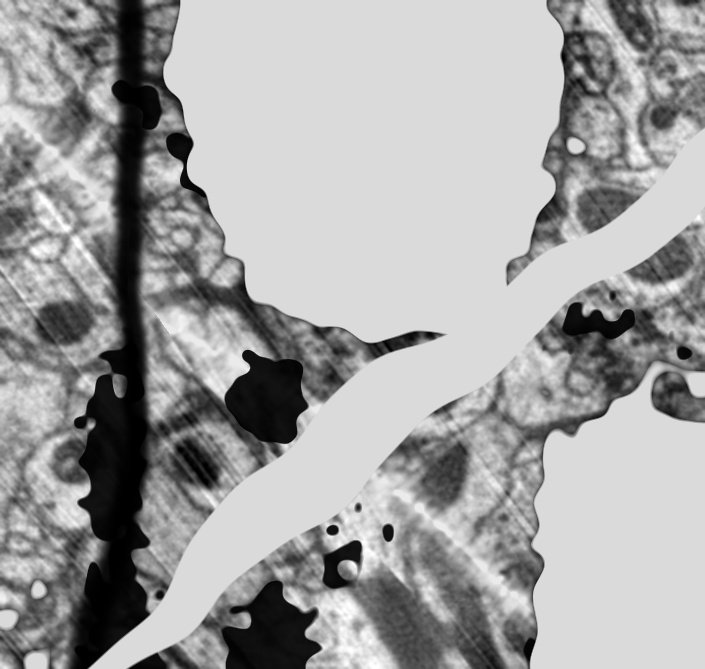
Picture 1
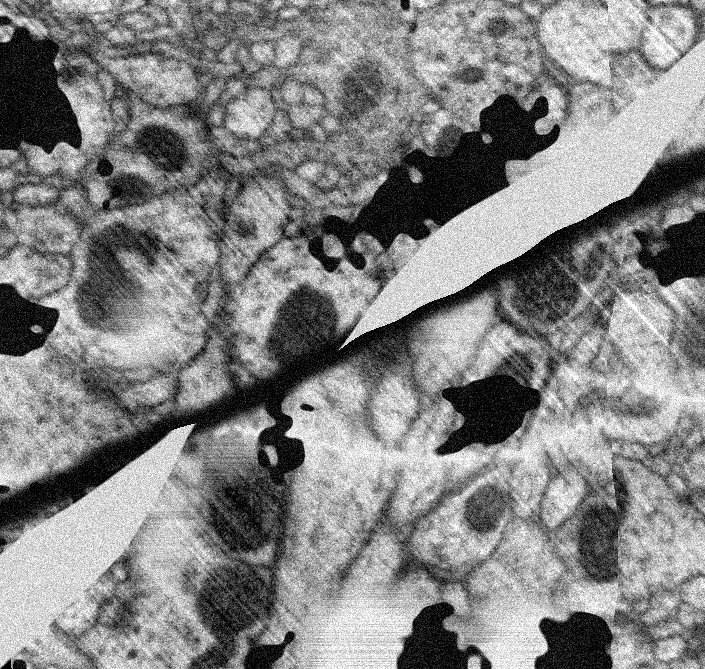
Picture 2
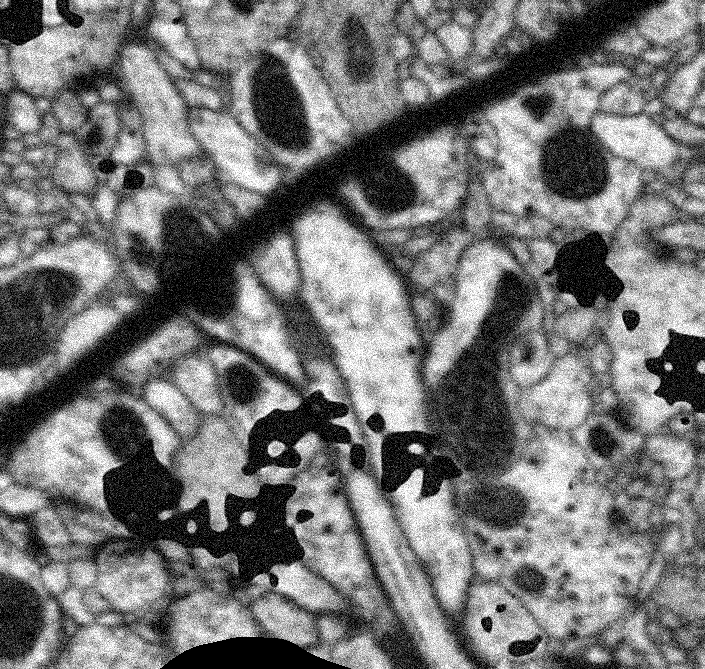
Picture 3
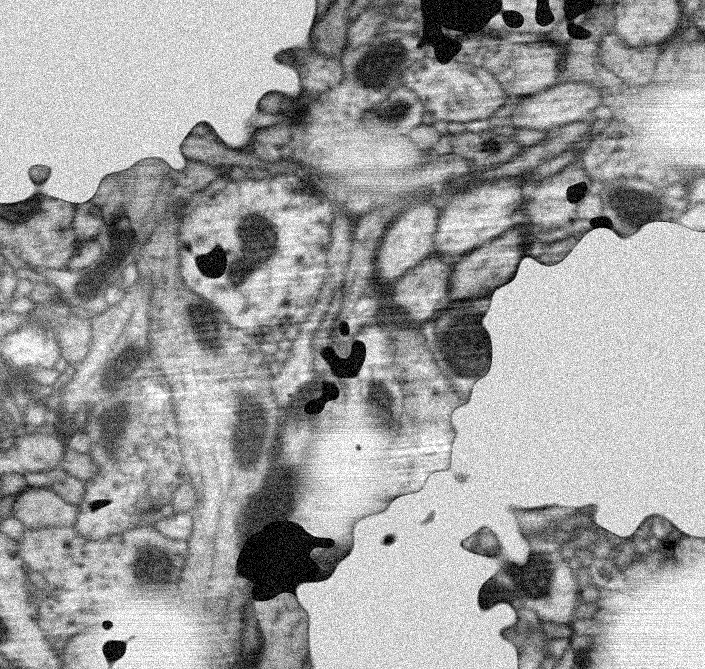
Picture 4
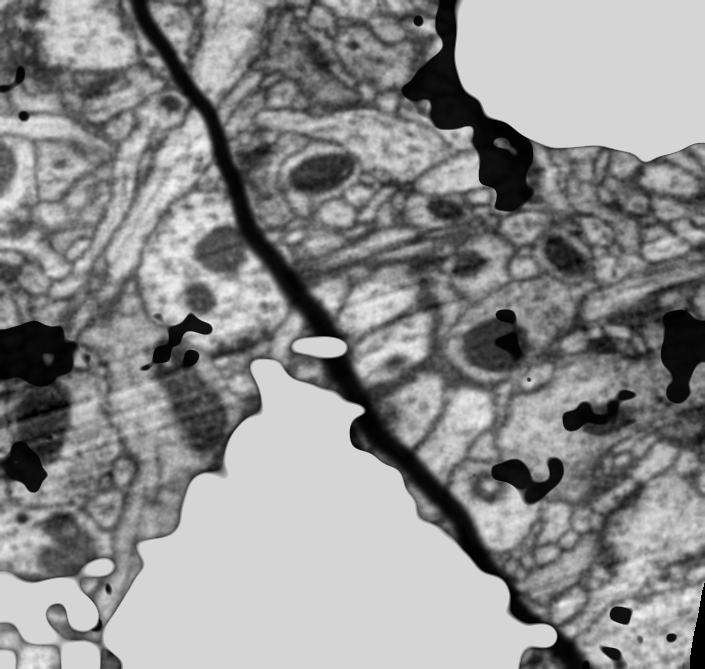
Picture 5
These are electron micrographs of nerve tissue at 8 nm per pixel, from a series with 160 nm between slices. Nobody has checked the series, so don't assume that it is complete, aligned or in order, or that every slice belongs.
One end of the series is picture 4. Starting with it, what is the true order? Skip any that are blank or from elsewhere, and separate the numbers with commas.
4, 5, 1, 2, 3

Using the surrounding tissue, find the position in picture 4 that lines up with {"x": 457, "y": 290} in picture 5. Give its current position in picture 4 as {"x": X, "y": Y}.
{"x": 523, "y": 233}

